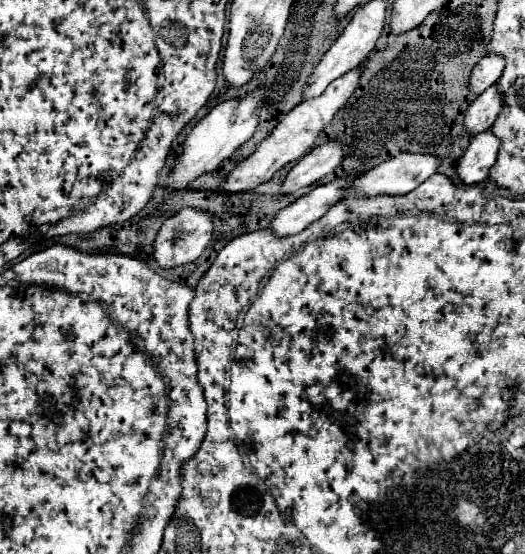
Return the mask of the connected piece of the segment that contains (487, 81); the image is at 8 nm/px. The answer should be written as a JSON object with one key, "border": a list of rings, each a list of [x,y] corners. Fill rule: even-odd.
{"border":[[[482,57],[470,73],[470,79],[468,79],[470,93],[480,95],[480,93],[484,93],[484,89],[494,85],[498,81],[498,77],[502,75],[504,65],[506,65],[506,61],[502,61],[502,57]]]}

